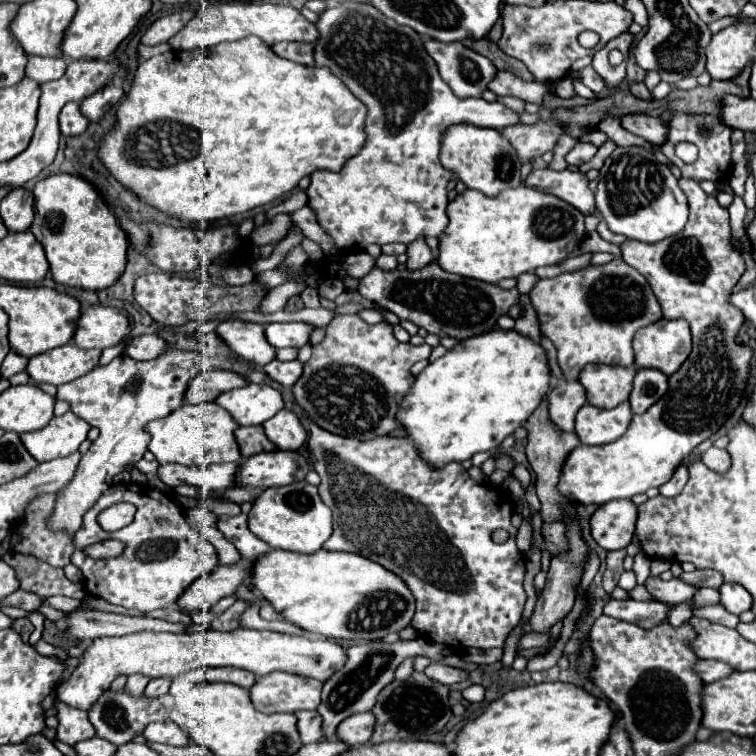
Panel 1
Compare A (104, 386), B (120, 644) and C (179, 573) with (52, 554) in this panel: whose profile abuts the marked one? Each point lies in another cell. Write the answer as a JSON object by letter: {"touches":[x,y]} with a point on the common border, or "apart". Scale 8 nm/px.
{"A":{"touches":[49,515]},"B":"apart","C":{"touches":[73,550]}}

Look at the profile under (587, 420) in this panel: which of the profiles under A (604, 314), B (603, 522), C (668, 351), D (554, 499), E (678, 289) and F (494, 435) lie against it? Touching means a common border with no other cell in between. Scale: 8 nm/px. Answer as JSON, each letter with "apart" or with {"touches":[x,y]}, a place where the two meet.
{"A":"apart","B":"apart","C":"apart","D":{"touches":[577,436]},"E":{"touches":[609,442]},"F":"apart"}

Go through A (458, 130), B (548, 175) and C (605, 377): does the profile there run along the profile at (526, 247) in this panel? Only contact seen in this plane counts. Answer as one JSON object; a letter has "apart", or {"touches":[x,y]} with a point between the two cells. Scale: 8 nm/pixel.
{"A":{"touches":[492,195]},"B":{"touches":[556,196]},"C":"apart"}

